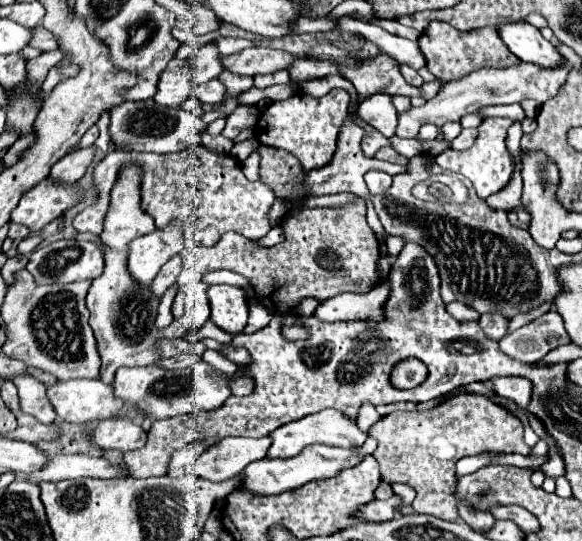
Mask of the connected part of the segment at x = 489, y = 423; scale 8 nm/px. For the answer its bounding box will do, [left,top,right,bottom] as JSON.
[369,393,529,521]

